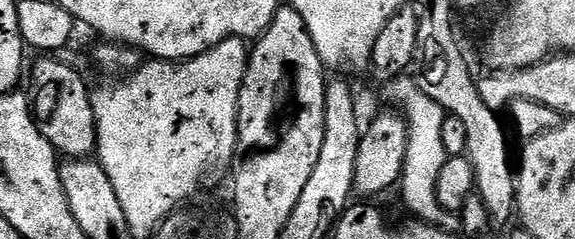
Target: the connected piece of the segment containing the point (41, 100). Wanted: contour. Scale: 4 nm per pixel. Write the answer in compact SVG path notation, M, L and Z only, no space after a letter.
M39 57L35 63L35 68L30 68L31 91L29 98L31 101L31 115L35 119L37 129L41 129L41 137L53 145L53 149L60 156L67 159L90 159L96 154L97 129L95 128L95 110L91 104L91 95L87 91L87 83L70 67L67 63L58 63L55 57Z

